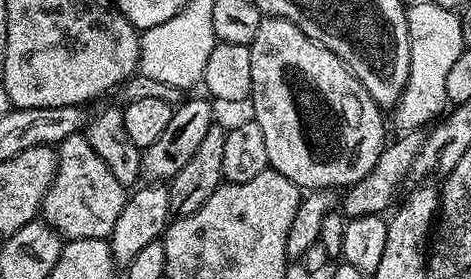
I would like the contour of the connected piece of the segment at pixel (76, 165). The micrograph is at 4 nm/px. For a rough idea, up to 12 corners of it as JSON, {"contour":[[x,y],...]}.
{"contour":[[83,133],[56,150],[43,221],[65,239],[114,232],[126,188]]}

